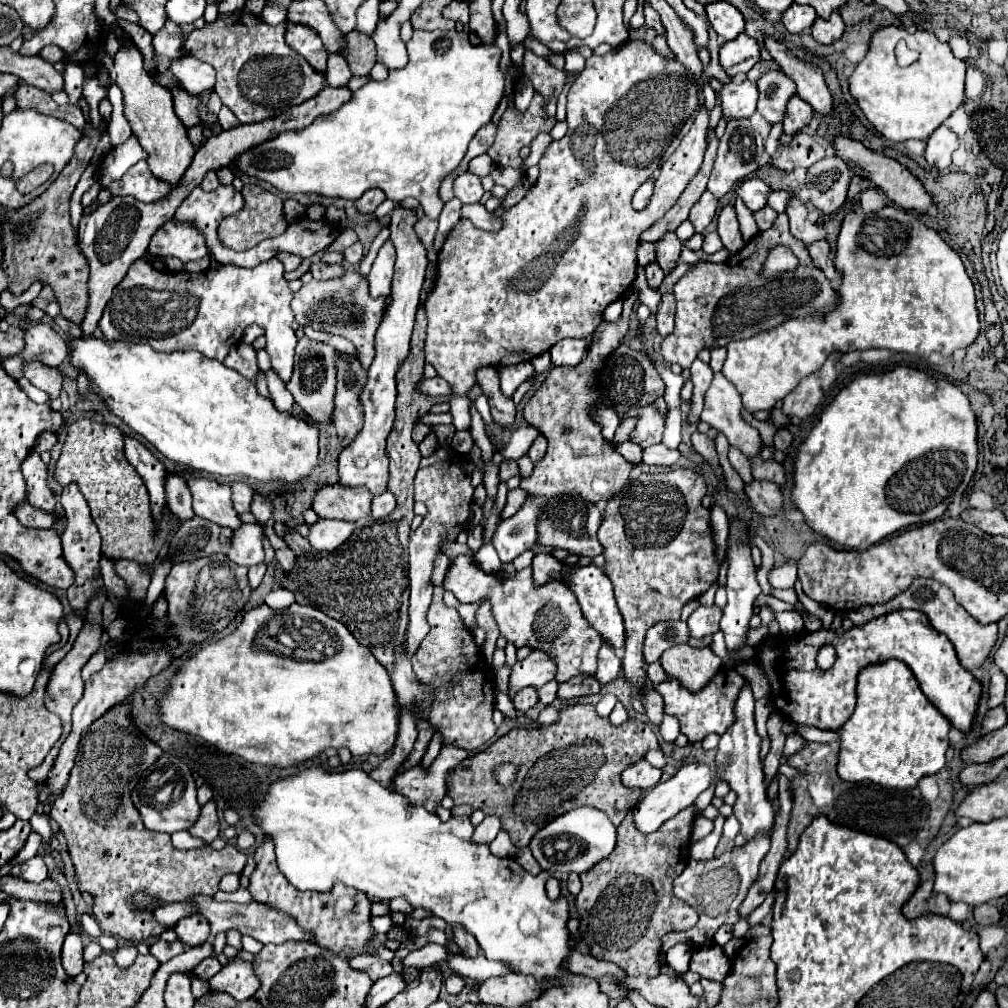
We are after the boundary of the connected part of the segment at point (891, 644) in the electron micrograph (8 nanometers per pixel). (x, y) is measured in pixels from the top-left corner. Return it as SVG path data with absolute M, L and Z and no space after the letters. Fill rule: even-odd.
M897 610L875 618L865 626L853 626L843 636L835 636L829 630L817 630L801 632L797 638L765 638L757 656L771 680L771 698L777 710L785 712L795 724L815 726L819 730L837 730L851 718L857 698L857 674L861 668L881 662L881 658L903 660L917 676L923 694L961 732L971 730L981 698L981 684L961 666L951 642L929 624L929 618L923 612L917 610ZM821 644L833 644L837 650L833 668L825 672L815 666L815 654Z

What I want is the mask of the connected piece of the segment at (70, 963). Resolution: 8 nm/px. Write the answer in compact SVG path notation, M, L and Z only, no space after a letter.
M77 932L67 934L61 950L61 962L69 976L77 976L83 970L83 940Z

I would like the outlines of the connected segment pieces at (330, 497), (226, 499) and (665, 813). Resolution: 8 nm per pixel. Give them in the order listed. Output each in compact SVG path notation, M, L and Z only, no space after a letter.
M339 484L323 486L313 500L319 518L357 522L371 514L371 492L365 488L345 488Z
M193 478L187 484L193 494L193 512L197 516L207 518L231 530L241 528L243 522L233 508L231 486L225 486L207 478Z
M685 764L681 766L681 770L665 780L665 782L659 782L653 790L649 790L645 794L645 798L639 800L637 808L635 808L635 826L641 830L641 832L655 832L665 820L673 818L675 814L679 814L683 808L691 806L697 796L707 790L711 784L711 768L707 764Z

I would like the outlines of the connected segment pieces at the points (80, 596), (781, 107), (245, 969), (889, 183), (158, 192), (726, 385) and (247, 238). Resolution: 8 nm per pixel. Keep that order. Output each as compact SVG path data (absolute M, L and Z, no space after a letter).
M71 483L63 488L59 502L65 510L67 516L67 528L61 534L61 544L63 544L63 558L69 564L69 568L75 574L75 582L73 586L67 590L67 598L73 610L79 610L81 614L85 614L85 604L87 600L103 586L101 582L101 574L99 574L99 550L101 550L101 540L99 540L99 532L97 526L93 524L91 516L89 516L89 506L83 494L79 492L76 483Z
M767 70L757 82L757 88L759 86L761 86L761 92L759 92L757 110L771 124L783 122L787 102L793 94L797 94L793 80L785 76L785 72L781 70Z
M231 960L227 966L223 966L211 980L211 990L227 992L237 1002L251 998L257 988L261 986L261 980L257 980L257 974L253 972L253 966L243 960Z
M843 136L835 138L835 152L837 152L837 156L841 156L849 164L849 168L855 174L859 174L863 178L869 178L873 184L877 184L901 208L917 210L917 212L925 214L933 206L933 198L929 198L929 192L925 192L923 184L909 172L909 168L905 168L897 160L887 158L883 154L877 154L877 152L865 148L861 142L855 142L855 140L849 140L849 138L843 138Z
M141 160L133 168L129 168L121 180L113 180L107 186L107 190L111 192L113 198L115 196L133 196L141 202L157 202L171 192L171 186L157 180L149 172L147 162Z
M721 374L713 376L713 382L705 394L701 422L711 424L711 428L725 434L729 444L741 450L747 458L759 454L761 436L749 422L743 420L741 396Z
M245 184L245 188L241 190L241 194L245 196L245 208L229 218L225 218L221 224L219 224L219 240L233 248L233 250L249 250L253 248L257 242L265 240L265 238L275 238L279 236L281 232L285 232L287 228L287 222L283 218L283 198L275 192L269 192L269 190L263 190L255 184Z

